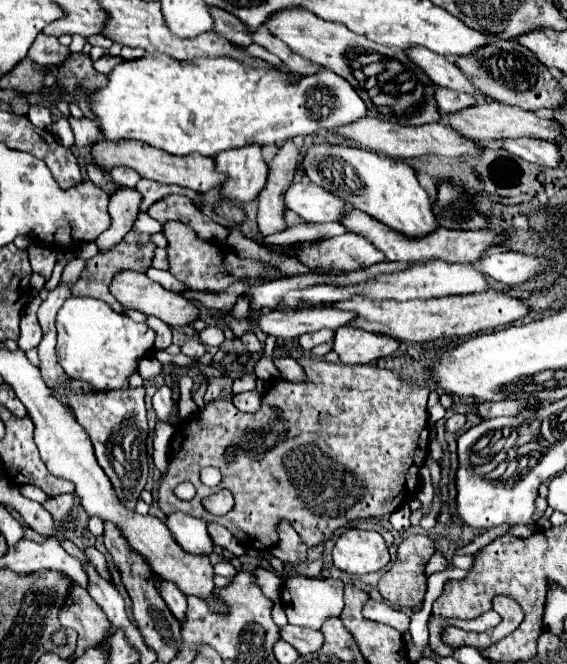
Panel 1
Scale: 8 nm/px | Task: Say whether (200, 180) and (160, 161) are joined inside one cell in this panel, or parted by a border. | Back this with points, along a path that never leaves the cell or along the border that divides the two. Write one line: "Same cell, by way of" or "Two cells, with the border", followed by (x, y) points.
Same cell, by way of (181, 176)

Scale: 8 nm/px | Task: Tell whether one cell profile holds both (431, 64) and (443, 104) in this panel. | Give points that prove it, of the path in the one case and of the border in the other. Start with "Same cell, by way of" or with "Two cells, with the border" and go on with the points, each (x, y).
Two cells, with the border (435, 86), (451, 88), (452, 90), (467, 92), (468, 94), (478, 96)

